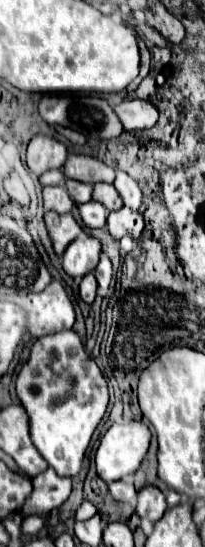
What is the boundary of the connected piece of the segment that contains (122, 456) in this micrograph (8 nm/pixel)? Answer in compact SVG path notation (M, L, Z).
M137 421L113 423L95 453L97 475L105 483L113 483L135 473L149 449L149 441L151 431L147 425Z

